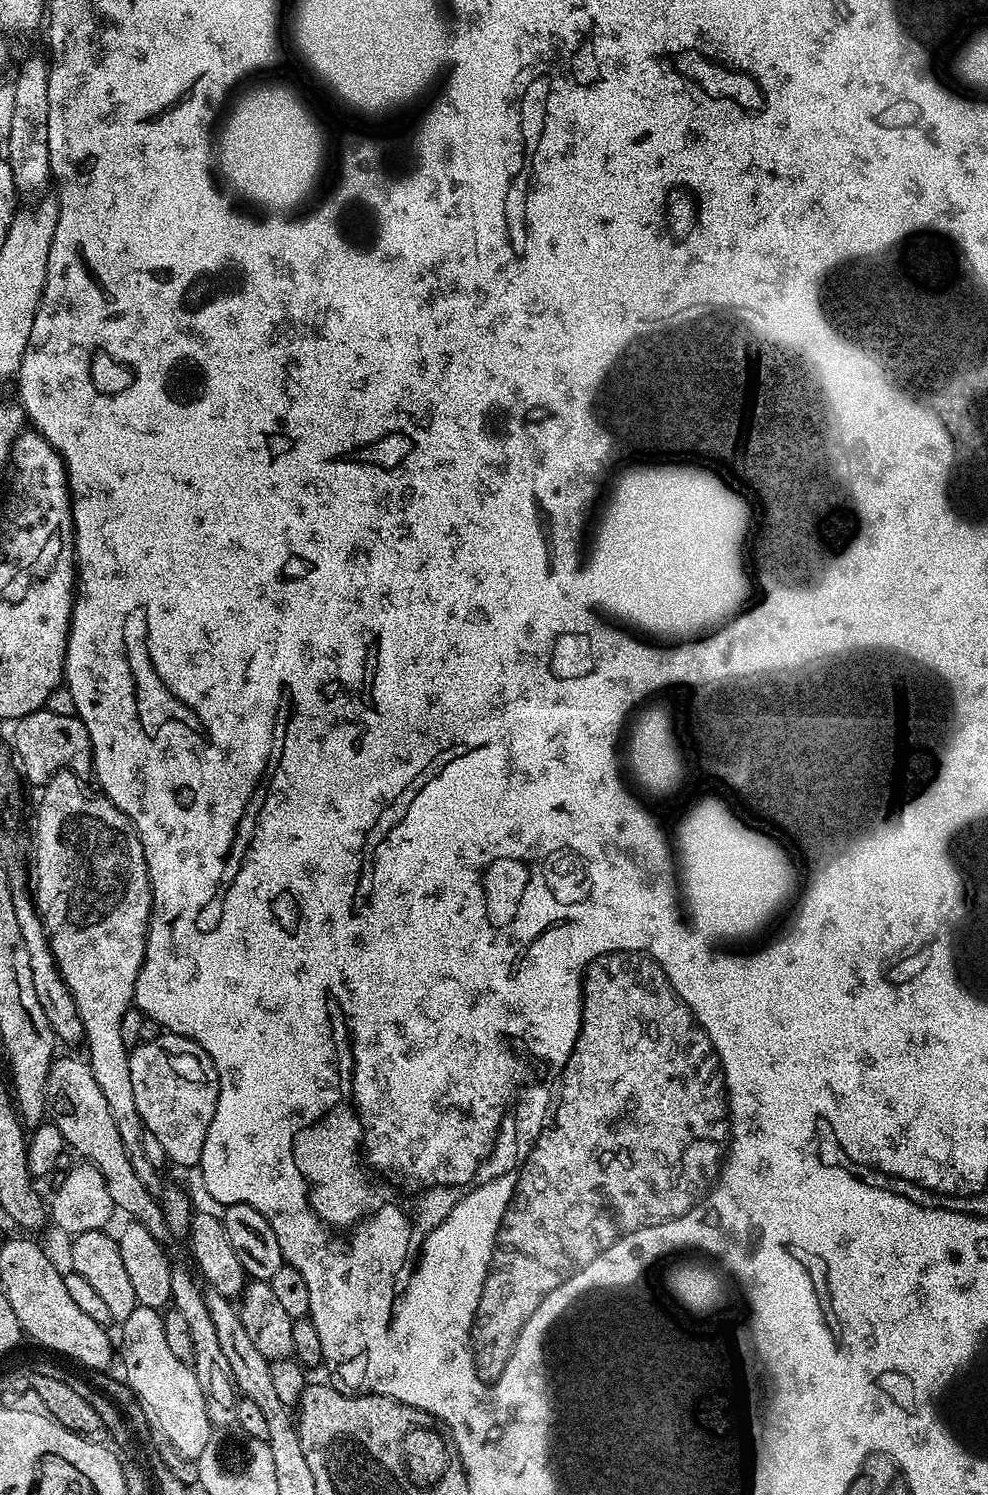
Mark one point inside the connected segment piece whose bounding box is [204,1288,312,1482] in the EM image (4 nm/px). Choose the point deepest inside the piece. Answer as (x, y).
(251, 1370)

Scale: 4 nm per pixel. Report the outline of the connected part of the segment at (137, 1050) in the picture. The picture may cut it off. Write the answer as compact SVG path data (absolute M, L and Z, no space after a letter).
M163 1034L152 1042L139 1043L128 1053L130 1058L130 1082L134 1086L134 1102L144 1123L144 1131L154 1134L162 1146L165 1157L184 1168L195 1169L202 1158L202 1146L206 1146L206 1134L210 1122L214 1122L214 1110L218 1106L220 1079L218 1070L206 1050L188 1036Z

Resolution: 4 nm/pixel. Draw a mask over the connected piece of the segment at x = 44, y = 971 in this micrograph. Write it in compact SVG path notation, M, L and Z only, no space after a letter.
M16 890L13 891L12 897L14 898L14 915L18 918L19 933L22 934L26 951L29 954L35 993L42 1004L42 1009L46 1012L46 1019L50 1022L53 1034L56 1035L57 1041L61 1045L76 1043L79 1045L84 1038L82 1018L78 1018L74 998L58 970L52 947L48 945L48 931L44 928L44 921L40 918L40 910L36 907L35 899L31 895L23 896L20 890Z

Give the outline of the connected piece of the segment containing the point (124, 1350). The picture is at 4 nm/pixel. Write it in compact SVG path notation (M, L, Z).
M137 1306L134 1314L119 1325L118 1360L124 1363L123 1379L135 1392L155 1427L160 1427L165 1436L163 1439L187 1459L196 1460L213 1439L214 1428L208 1419L202 1386L198 1386L198 1378L191 1367L178 1362L177 1356L170 1351L162 1331L163 1321L164 1317L157 1309Z

